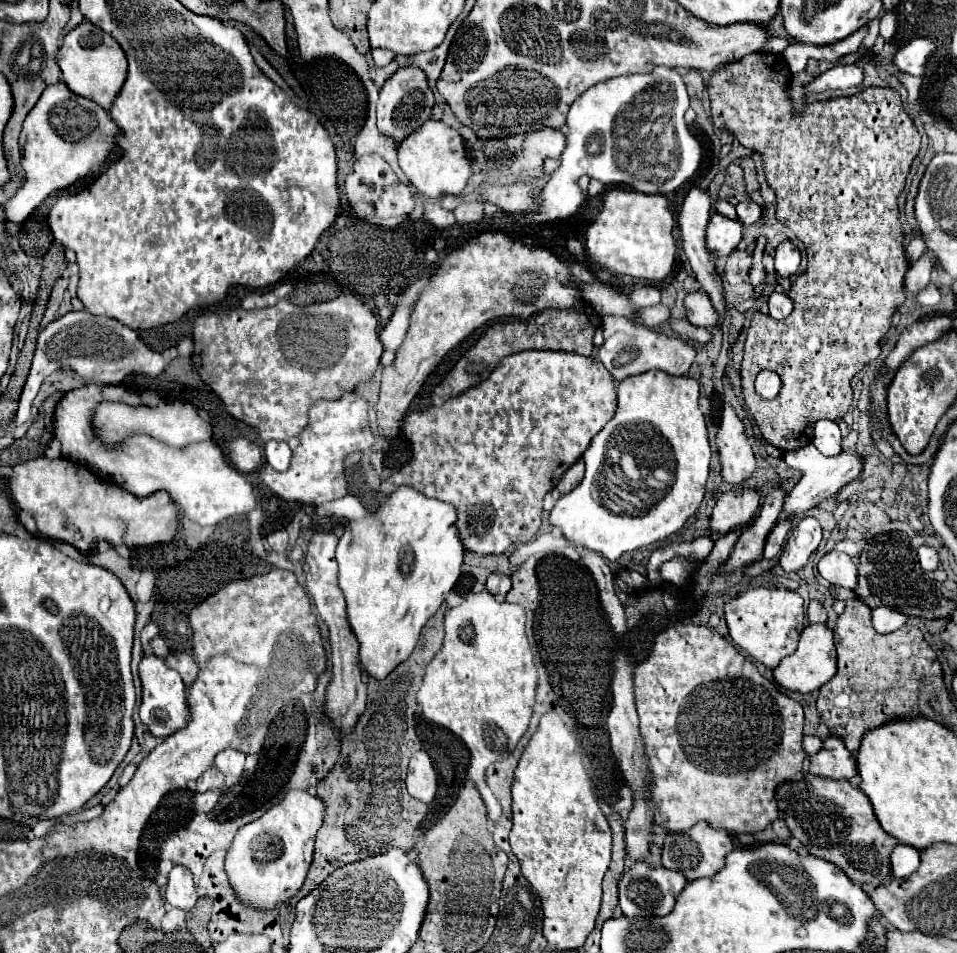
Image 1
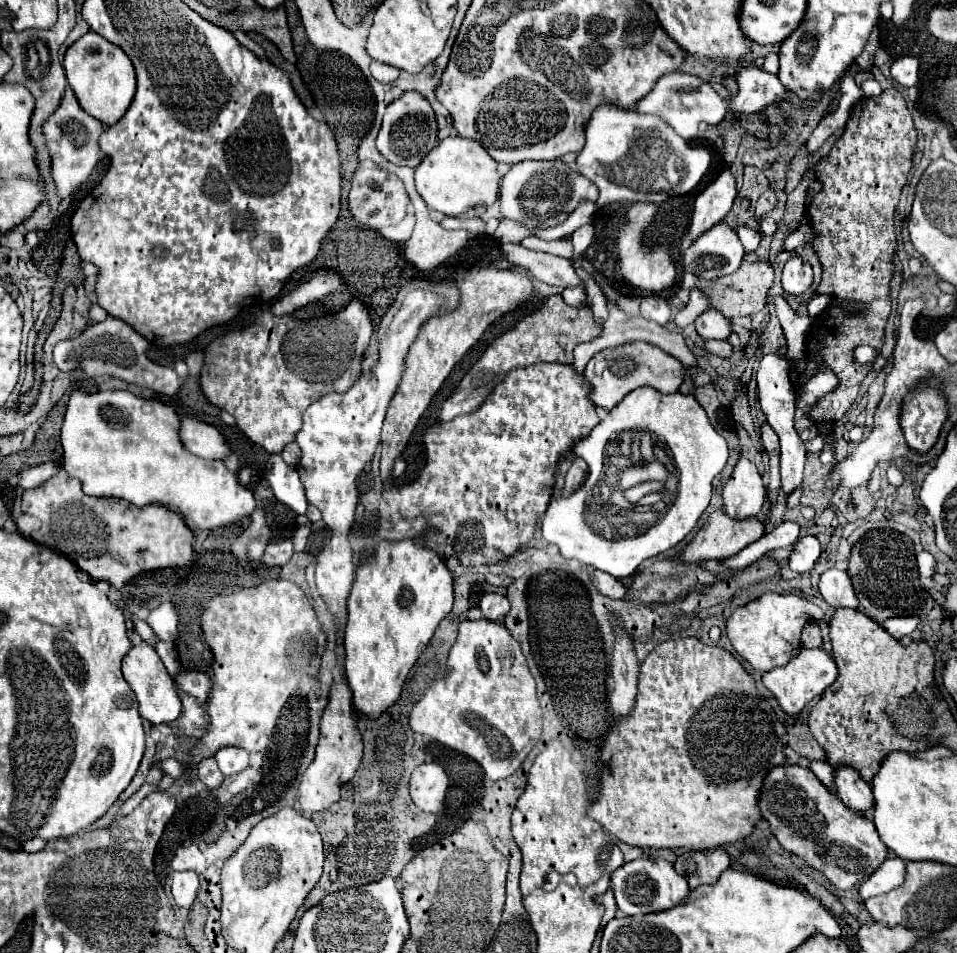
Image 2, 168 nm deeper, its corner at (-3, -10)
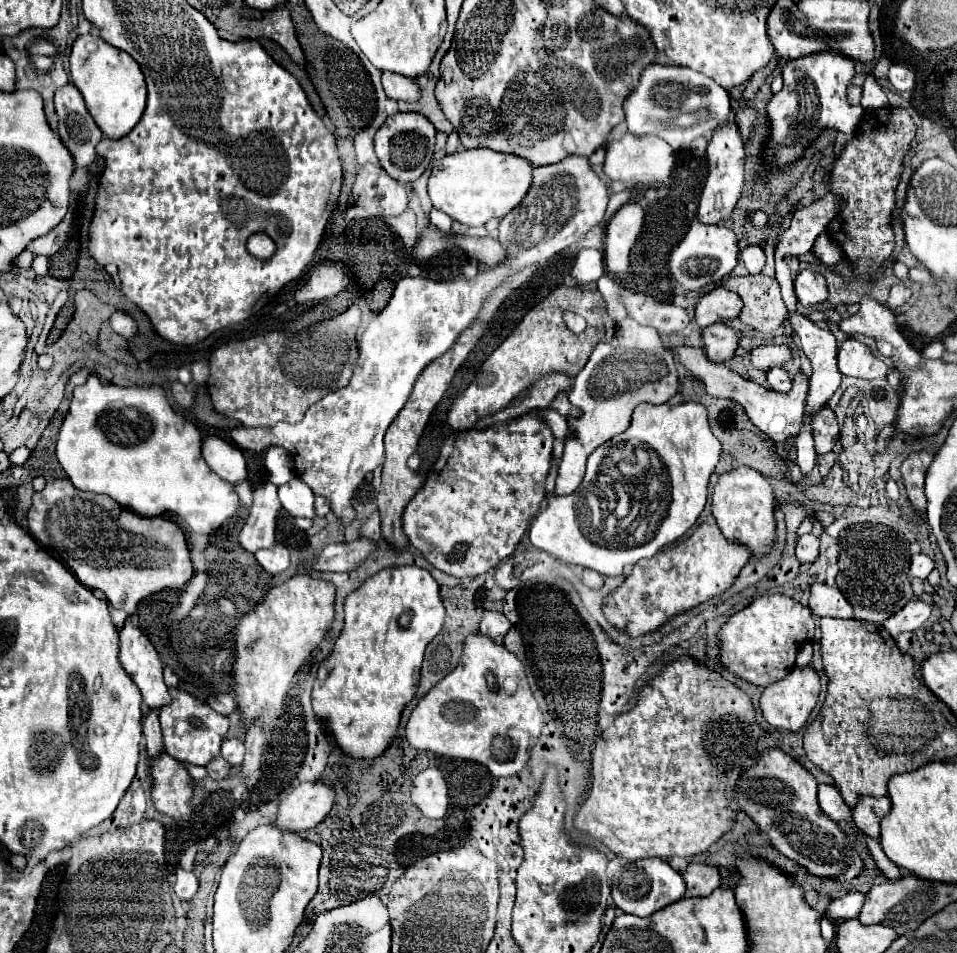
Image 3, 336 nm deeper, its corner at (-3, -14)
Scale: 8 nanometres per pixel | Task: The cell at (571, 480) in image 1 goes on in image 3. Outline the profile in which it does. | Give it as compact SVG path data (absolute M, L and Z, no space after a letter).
M631 317L617 323L615 337L593 349L587 365L579 371L573 389L569 391L569 401L579 407L583 415L579 419L567 419L571 429L577 431L577 437L565 441L555 495L569 495L579 487L585 477L585 461L591 451L629 427L635 405L643 401L653 405L667 403L677 389L679 377L675 359L673 353L663 347L659 333L651 327L635 323Z

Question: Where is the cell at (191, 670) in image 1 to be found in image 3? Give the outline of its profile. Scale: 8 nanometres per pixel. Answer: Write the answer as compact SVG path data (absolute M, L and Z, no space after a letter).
M225 693L211 695L211 697L207 699L207 703L209 703L209 705L211 705L215 711L219 711L221 715L231 715L231 713L237 709L235 699L233 699L231 695L225 695Z

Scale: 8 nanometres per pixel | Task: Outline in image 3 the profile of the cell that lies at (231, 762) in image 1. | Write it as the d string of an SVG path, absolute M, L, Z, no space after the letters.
M227 739L221 745L221 757L231 765L231 767L239 767L243 763L243 741L241 739Z

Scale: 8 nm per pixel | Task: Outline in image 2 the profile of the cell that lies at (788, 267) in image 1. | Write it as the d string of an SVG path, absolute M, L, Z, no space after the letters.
M791 257L785 263L783 275L781 275L781 283L783 283L783 289L789 295L805 293L811 287L811 283L813 283L813 269L811 269L811 265L805 259L801 259L801 257Z

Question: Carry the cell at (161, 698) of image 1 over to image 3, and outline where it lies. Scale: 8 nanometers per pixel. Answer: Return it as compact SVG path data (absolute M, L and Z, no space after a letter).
M129 617L119 633L119 661L133 683L139 687L145 705L159 711L161 707L171 703L169 689L163 681L163 663L151 641L139 631L139 627L131 623L133 619L135 617Z

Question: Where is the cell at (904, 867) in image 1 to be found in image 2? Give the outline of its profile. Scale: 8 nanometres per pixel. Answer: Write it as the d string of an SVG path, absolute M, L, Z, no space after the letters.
M895 857L895 859L887 859L879 871L875 871L867 881L861 883L859 887L859 899L861 899L861 905L869 899L869 897L875 897L875 895L881 895L881 893L887 893L895 887L899 887L899 883L903 883L903 859Z

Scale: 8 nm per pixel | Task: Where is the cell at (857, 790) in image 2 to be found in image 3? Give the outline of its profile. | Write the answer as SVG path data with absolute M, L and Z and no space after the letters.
M871 795L859 797L859 803L853 807L853 821L863 833L877 839L879 823L889 811L889 807L891 807L889 797L871 797Z

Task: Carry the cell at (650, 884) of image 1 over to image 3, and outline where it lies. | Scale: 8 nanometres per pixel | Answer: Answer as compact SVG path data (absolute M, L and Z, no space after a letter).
M641 859L631 861L621 867L611 879L611 897L623 913L631 913L637 917L649 917L655 911L663 909L669 903L679 901L685 895L683 877L663 859Z

